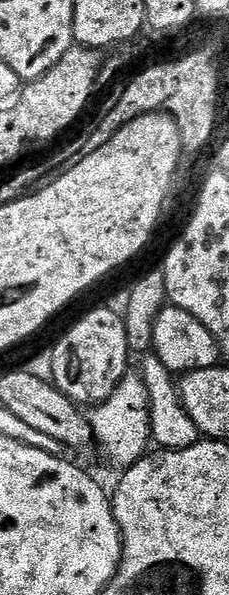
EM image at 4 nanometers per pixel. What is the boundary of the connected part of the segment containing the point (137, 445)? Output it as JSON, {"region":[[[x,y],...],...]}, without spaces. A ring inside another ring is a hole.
{"region":[[[128,375],[108,396],[89,410],[95,442],[102,444],[102,453],[114,465],[129,467],[146,456],[151,448],[149,397],[141,376]]]}

